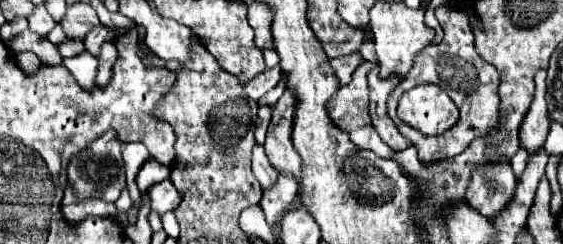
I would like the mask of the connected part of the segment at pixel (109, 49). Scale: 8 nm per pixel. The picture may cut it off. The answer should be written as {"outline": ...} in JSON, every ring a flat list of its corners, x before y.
{"outline":[[112,41,104,43,102,53,98,57,98,77,96,77,96,83,100,87,106,87,106,83,110,83,110,75,112,75,112,67,114,67,116,59,118,59,116,45]]}

